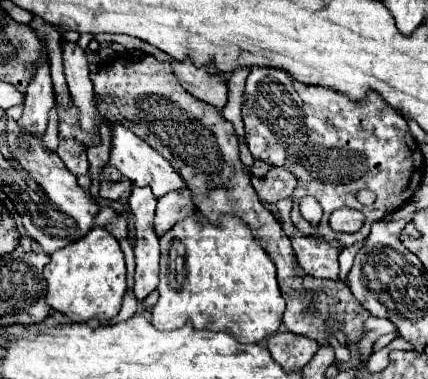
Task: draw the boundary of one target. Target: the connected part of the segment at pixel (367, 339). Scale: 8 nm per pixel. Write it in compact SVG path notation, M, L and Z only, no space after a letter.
M370 317L366 321L366 335L362 337L362 351L364 353L372 353L372 345L374 341L384 335L384 333L396 333L396 325L388 319L378 319L378 317Z

